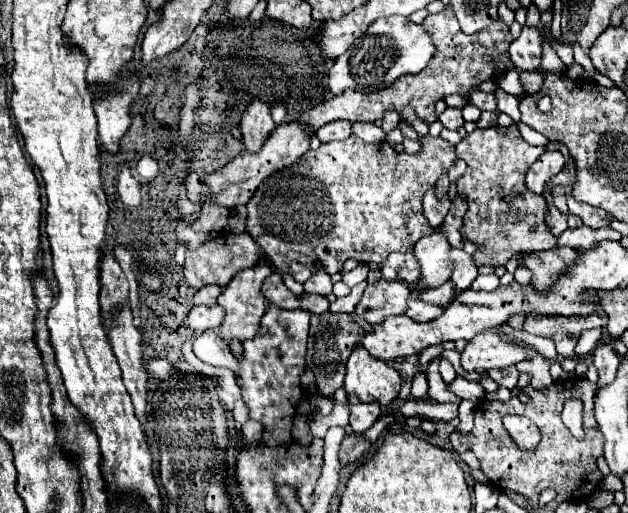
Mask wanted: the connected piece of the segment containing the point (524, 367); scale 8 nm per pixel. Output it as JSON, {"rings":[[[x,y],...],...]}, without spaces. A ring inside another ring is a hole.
{"rings":[[[534,356],[532,360],[519,362],[515,365],[519,372],[530,376],[530,384],[536,390],[542,390],[546,386],[552,384],[552,376],[550,376],[550,360],[546,360],[544,356]]]}

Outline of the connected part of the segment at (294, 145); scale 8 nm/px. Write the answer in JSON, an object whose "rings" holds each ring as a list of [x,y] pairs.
{"rings":[[[292,120],[292,122],[280,124],[274,128],[274,134],[270,134],[270,138],[266,140],[266,146],[262,146],[262,150],[258,154],[250,154],[248,150],[238,154],[224,168],[220,168],[214,174],[208,174],[204,178],[204,186],[212,188],[212,200],[220,206],[236,208],[236,206],[248,204],[262,180],[266,180],[270,174],[294,164],[308,148],[310,148],[310,130],[306,130],[306,126],[302,126],[302,122]]]}

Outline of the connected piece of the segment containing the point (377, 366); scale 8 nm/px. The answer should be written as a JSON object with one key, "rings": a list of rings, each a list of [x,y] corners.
{"rings":[[[356,346],[346,364],[344,388],[350,404],[358,402],[380,402],[382,406],[392,404],[398,398],[402,378],[386,362],[370,358],[364,346]]]}

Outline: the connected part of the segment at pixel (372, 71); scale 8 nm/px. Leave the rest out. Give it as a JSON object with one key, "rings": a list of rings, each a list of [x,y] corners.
{"rings":[[[380,18],[368,26],[360,40],[334,60],[328,72],[330,92],[342,94],[344,88],[386,88],[402,74],[420,72],[434,56],[434,50],[436,46],[430,34],[410,18]]]}

